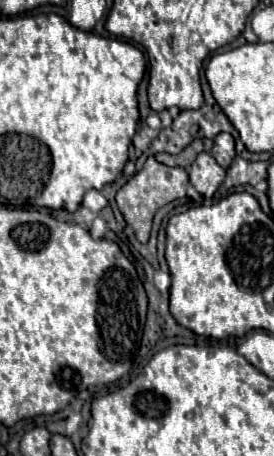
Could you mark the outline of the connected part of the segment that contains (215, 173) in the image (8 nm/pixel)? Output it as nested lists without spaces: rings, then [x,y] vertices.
[[[201,152],[189,166],[189,182],[201,196],[213,196],[225,178],[225,170],[207,152]]]

